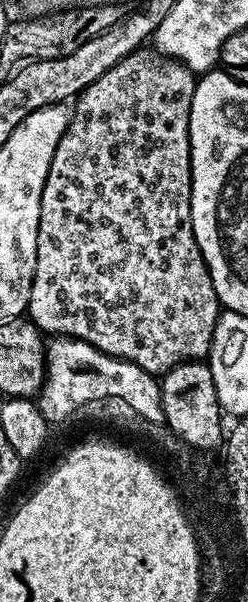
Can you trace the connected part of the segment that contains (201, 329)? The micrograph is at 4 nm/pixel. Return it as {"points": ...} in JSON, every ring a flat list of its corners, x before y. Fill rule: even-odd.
{"points":[[141,49,130,53,114,69,102,73,94,85,90,85,78,97,80,104,75,104,72,120,68,122,66,133,62,141,58,141,58,149,54,149,54,161,50,165,50,173,46,177,46,185,42,189,42,201,40,202,40,220,38,221,38,257,34,265,34,281,30,289,30,301,28,302,27,318,31,319,41,332,48,337,67,337,69,339,81,339,90,345,94,345,102,353,112,356,113,359,123,359,125,363,132,363,141,371,149,371,154,377,163,376,164,372,170,368,176,367,180,363,191,363,200,361,207,356,209,349,212,348,212,338,214,337,214,325,218,321,222,310,220,298,214,293,214,281,210,281,210,273,202,253,198,249,198,241,194,237,192,228,192,146,190,145,190,105,194,101,194,89,196,88,197,76,189,67,184,66,176,59,169,59,159,53,153,53,151,50]]}

